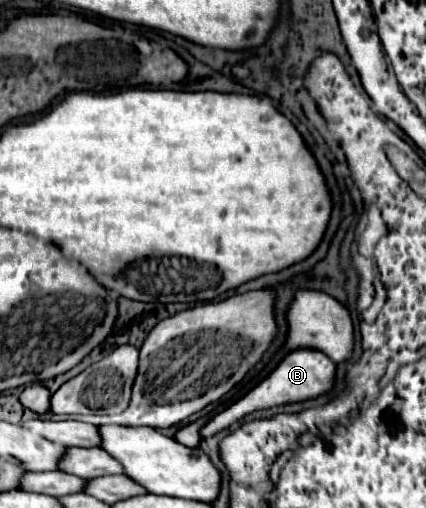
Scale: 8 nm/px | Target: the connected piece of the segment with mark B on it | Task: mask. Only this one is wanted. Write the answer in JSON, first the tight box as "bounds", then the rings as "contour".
{"bounds":[202,347,334,439],"contour":[[[308,347],[294,349],[274,367],[274,371],[268,377],[264,377],[242,399],[238,399],[228,409],[224,409],[216,417],[212,417],[202,427],[202,439],[216,435],[218,431],[230,427],[234,421],[238,421],[240,417],[244,417],[244,415],[248,415],[252,411],[274,407],[274,405],[282,405],[282,403],[292,403],[292,401],[304,401],[304,399],[310,399],[310,397],[318,397],[318,395],[326,393],[332,387],[332,381],[334,381],[334,361],[328,355],[324,355],[322,351],[308,349]]]}

